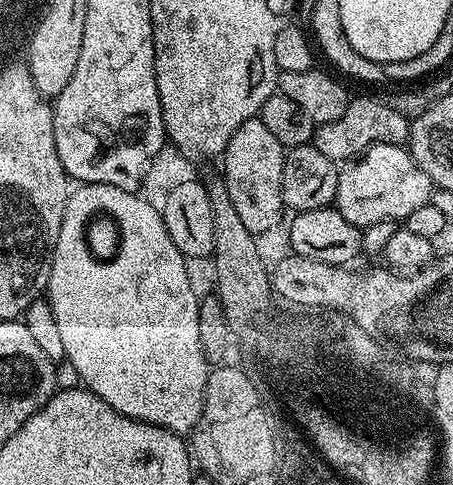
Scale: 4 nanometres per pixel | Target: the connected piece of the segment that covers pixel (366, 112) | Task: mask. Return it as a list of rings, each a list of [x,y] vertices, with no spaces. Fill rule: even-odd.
[[[354,96],[350,100],[347,111],[343,111],[343,115],[339,115],[339,119],[320,126],[316,130],[311,143],[319,151],[323,151],[323,155],[327,155],[327,159],[331,159],[335,163],[349,163],[360,157],[366,149],[373,145],[404,146],[410,137],[410,118],[399,115],[399,111],[391,108],[388,100],[380,101],[377,97]]]

